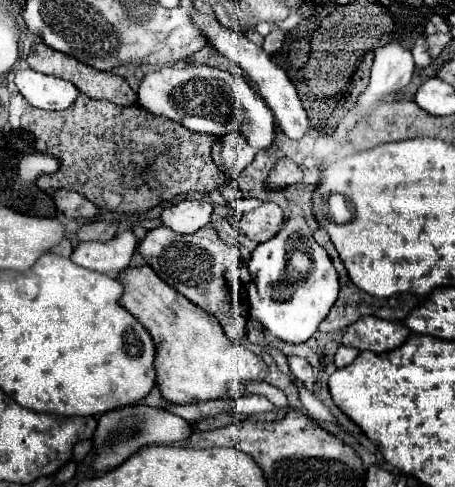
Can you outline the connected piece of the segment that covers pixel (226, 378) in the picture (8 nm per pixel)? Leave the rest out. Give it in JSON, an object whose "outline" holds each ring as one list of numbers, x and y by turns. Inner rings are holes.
{"outline":[[130,266,120,272,124,286,120,306,144,324,156,346,156,386,160,394,174,404,204,402,224,398,232,380,262,380,268,366,248,348,232,342,218,320,194,306,188,298,160,280,150,266]]}

